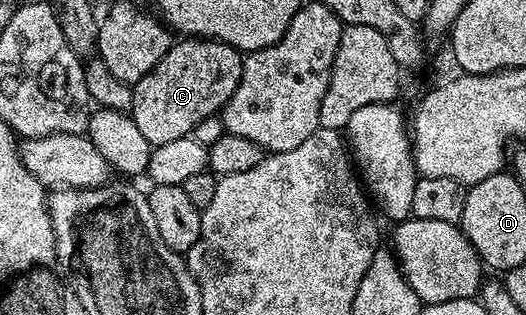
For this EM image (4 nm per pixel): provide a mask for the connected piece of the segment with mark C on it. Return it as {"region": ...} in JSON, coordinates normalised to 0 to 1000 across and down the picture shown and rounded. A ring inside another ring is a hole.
{"region":[[[388,117],[333,127],[312,175],[312,187],[304,187],[304,200],[297,200],[297,213],[289,213],[289,225],[281,225],[274,251],[266,251],[251,273],[255,286],[251,340],[243,356],[259,403],[266,403],[266,429],[281,441],[287,467],[329,454],[335,441],[363,432],[380,378],[420,362],[433,314],[441,314],[441,289],[449,289],[456,263],[460,184],[462,171],[454,159],[424,130],[401,130]]]}

